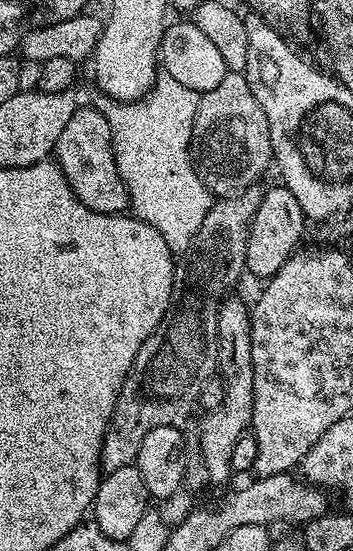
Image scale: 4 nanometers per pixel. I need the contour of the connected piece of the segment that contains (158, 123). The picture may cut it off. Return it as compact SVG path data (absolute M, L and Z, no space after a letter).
M159 74L154 79L149 94L141 100L123 102L106 98L103 99L103 104L100 104L100 111L112 129L116 166L130 195L129 211L137 219L155 228L160 238L168 242L170 251L175 254L187 252L194 245L196 234L200 226L204 226L204 218L208 218L208 210L212 203L212 193L206 187L205 179L200 175L195 161L194 164L190 161L198 98L199 93L188 90L188 86L176 82L176 78Z

